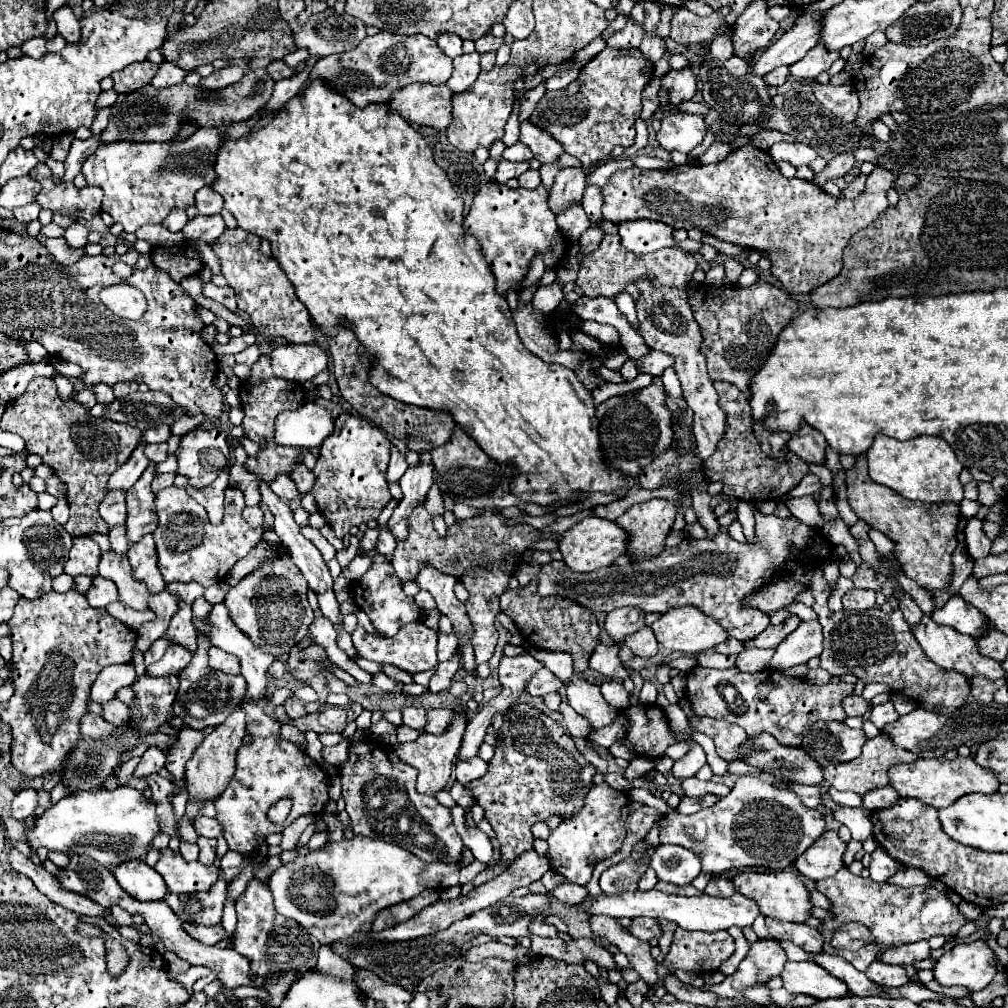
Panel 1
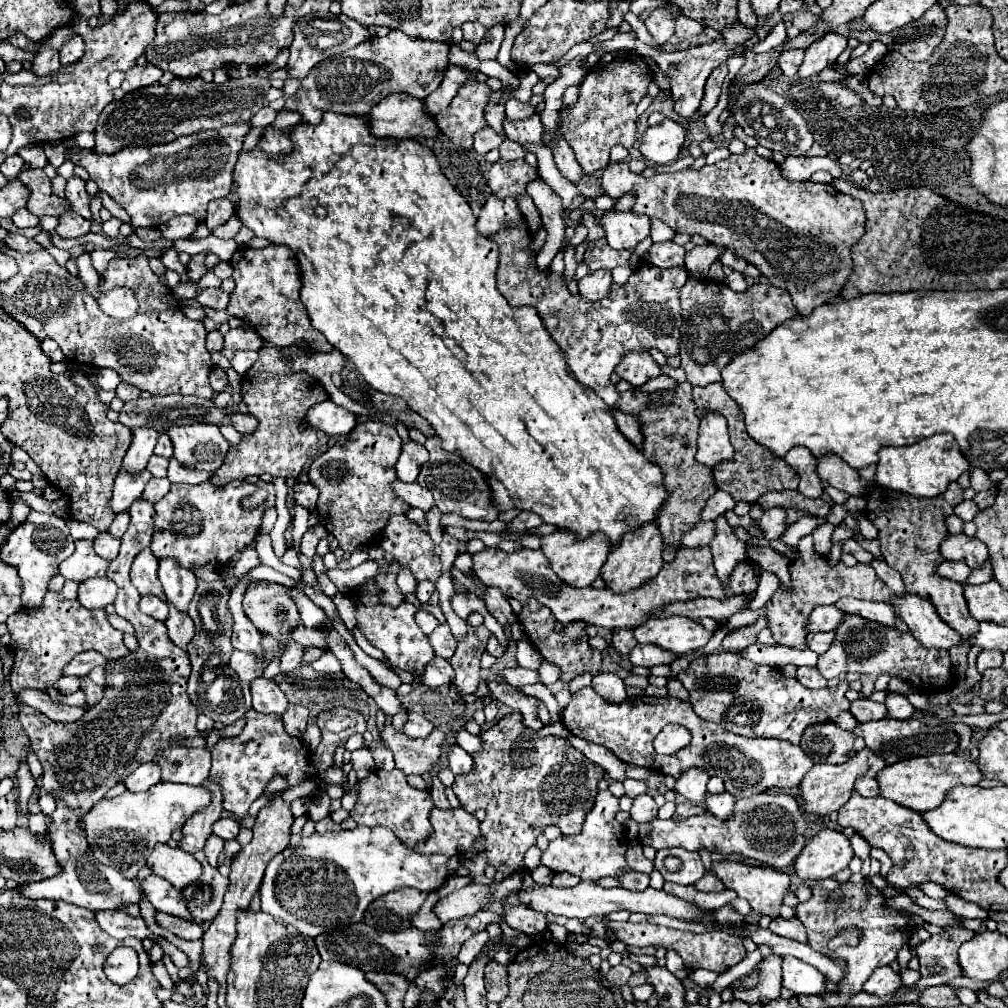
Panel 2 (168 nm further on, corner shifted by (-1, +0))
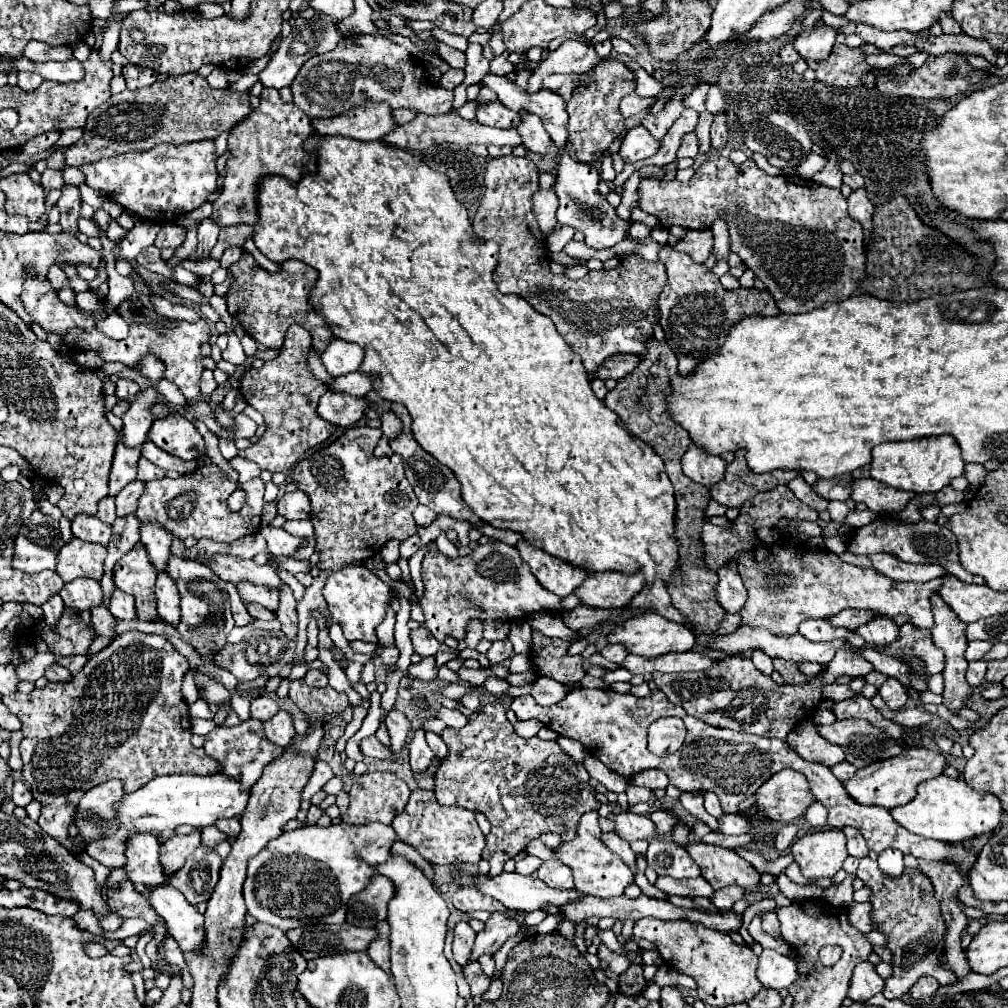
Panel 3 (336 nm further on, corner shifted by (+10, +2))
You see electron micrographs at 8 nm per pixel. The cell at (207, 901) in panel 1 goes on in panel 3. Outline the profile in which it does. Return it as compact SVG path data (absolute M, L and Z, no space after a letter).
M199 845L185 865L169 879L169 885L179 889L191 905L197 905L207 895L205 885L217 885L223 859L215 849Z

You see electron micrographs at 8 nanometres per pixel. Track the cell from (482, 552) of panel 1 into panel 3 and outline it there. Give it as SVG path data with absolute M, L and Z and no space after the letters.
M507 639L507 641L493 641L491 649L487 651L487 657L489 657L489 661L491 661L493 665L509 659L511 655L513 655L513 645L511 645L509 639Z

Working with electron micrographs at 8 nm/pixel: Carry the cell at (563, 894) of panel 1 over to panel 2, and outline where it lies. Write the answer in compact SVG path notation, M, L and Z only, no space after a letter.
M556 873L552 877L552 885L554 887L574 887L578 883L580 883L580 879L578 877L572 877L570 873Z

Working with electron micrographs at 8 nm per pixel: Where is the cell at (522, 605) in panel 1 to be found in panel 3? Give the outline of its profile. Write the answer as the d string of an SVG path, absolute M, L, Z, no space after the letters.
M533 633L531 663L535 673L559 683L579 683L585 675L583 657L569 657L567 649L569 641L543 637L543 633Z

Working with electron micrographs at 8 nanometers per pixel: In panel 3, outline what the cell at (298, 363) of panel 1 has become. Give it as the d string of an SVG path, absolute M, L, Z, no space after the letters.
M335 339L321 355L321 361L333 377L349 375L353 371L359 371L363 363L363 349L357 343L345 343L341 339Z

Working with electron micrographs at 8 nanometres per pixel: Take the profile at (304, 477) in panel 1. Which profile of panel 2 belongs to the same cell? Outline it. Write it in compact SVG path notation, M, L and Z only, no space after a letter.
M298 481L298 483L294 485L292 497L294 497L294 501L300 503L302 507L312 509L312 507L316 505L316 499L318 499L318 489L316 489L312 483L302 483L302 481Z

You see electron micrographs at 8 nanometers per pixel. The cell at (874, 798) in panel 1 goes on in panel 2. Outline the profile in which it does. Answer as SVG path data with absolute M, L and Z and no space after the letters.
M858 777L858 781L856 781L856 791L858 791L862 797L878 797L878 795L880 795L878 781L872 779L872 777Z

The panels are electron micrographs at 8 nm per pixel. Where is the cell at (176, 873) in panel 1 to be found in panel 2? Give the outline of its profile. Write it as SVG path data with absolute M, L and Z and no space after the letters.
M156 845L146 863L158 877L170 881L176 889L184 889L186 885L198 881L202 875L200 861L196 861L180 847L172 849L170 845Z

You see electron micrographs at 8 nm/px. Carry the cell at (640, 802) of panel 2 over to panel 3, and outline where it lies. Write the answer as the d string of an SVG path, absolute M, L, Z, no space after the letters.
M629 785L629 787L627 787L627 799L629 799L629 805L641 803L641 801L649 801L651 795L653 795L653 791L647 789L647 787L635 787L635 785Z

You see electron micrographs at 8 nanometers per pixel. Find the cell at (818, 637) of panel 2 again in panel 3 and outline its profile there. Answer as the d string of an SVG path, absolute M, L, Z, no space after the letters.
M809 619L801 623L799 633L809 641L833 641L833 639L847 639L851 635L845 627L835 627L829 623L829 619Z

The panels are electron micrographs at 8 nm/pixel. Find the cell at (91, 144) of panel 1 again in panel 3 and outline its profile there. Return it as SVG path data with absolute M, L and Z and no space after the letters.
M67 185L63 189L63 195L61 199L57 201L57 207L61 211L61 227L63 231L71 233L71 235L79 235L79 229L77 229L77 219L79 219L79 211L81 211L81 195L79 195L79 189L73 187L73 185Z

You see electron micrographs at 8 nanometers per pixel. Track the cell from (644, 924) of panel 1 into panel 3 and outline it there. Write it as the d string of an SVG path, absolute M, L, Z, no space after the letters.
M645 917L635 921L635 937L653 943L665 963L697 981L697 995L711 1007L727 1007L733 1003L747 1003L759 991L761 983L755 975L757 955L745 947L733 943L727 933L701 927L687 919L661 921Z

